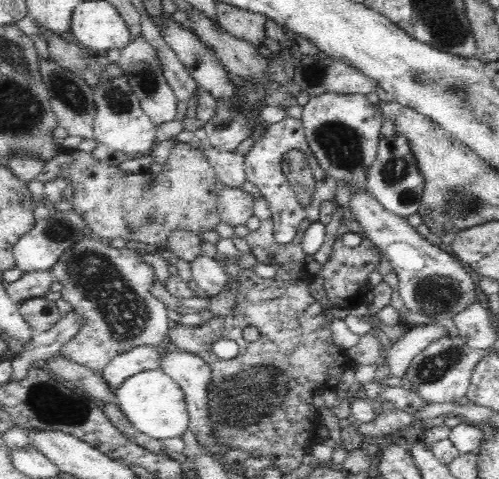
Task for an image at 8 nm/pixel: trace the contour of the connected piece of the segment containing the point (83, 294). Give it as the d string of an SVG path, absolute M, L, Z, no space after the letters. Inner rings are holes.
M84 236L58 257L49 272L63 285L61 299L85 318L80 333L61 349L62 356L99 371L120 352L140 346L156 348L167 343L168 308L150 293L156 273L136 251L108 246L99 242L98 237Z

